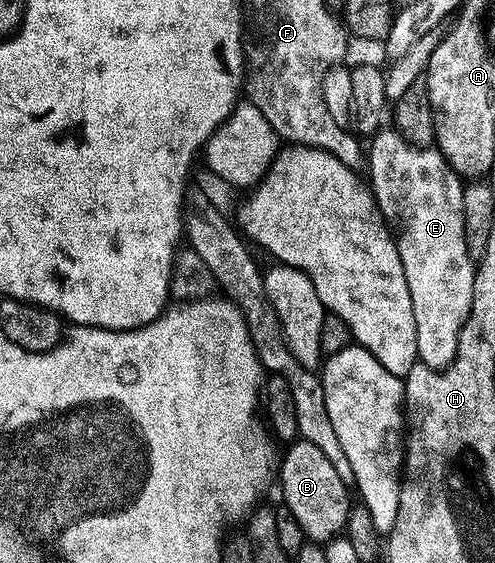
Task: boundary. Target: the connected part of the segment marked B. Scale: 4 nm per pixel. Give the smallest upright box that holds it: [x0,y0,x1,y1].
[277,439,353,542]

